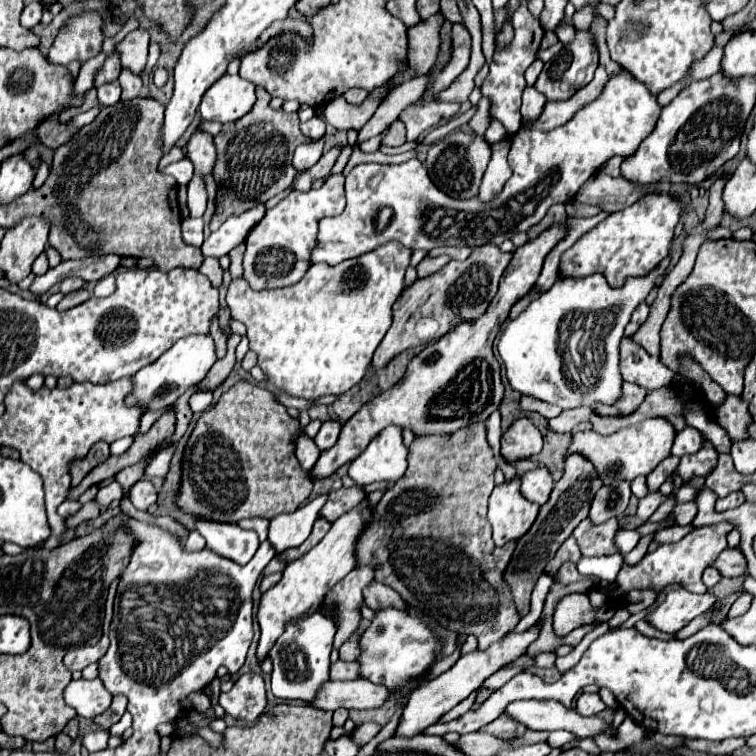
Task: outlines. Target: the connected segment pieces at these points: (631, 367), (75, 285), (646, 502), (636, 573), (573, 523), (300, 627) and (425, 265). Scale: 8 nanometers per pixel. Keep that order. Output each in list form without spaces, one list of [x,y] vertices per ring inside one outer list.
[[[624,336],[620,344],[620,370],[626,382],[634,382],[648,390],[664,388],[674,378],[674,372],[668,372],[660,358],[650,356],[628,336]]]
[[[66,278],[66,280],[62,280],[62,282],[58,282],[54,288],[50,288],[50,294],[46,294],[46,296],[42,296],[42,302],[46,302],[54,292],[62,292],[62,294],[70,294],[70,292],[74,292],[74,290],[80,290],[84,286],[84,280],[80,280],[80,278]]]
[[[659,491],[649,492],[647,496],[639,500],[636,516],[645,523],[668,496],[670,495],[662,495]]]
[[[720,522],[714,526],[700,526],[694,528],[690,534],[686,534],[680,542],[674,544],[660,544],[652,554],[646,554],[638,566],[622,566],[616,582],[608,588],[608,602],[616,608],[624,606],[624,594],[630,588],[664,588],[670,584],[680,584],[684,590],[702,594],[706,592],[706,586],[702,584],[702,572],[716,560],[716,556],[728,546],[726,536],[736,526],[732,522]]]
[[[578,454],[568,456],[566,464],[564,464],[564,474],[554,484],[554,490],[552,490],[548,502],[540,508],[540,514],[538,514],[536,522],[532,524],[532,528],[518,540],[516,550],[514,550],[514,558],[506,568],[506,582],[510,584],[512,598],[514,598],[516,608],[522,616],[528,614],[528,610],[530,610],[530,594],[532,594],[532,588],[534,588],[538,576],[542,574],[546,562],[554,558],[560,544],[588,516],[590,502],[600,488],[600,480],[594,474],[596,474],[596,470],[588,460],[584,460]]]
[[[310,614],[286,624],[282,636],[274,642],[268,656],[272,658],[272,694],[282,700],[312,700],[318,686],[328,682],[330,652],[336,626],[324,614]]]
[[[438,256],[438,258],[424,258],[416,268],[418,268],[418,278],[426,278],[432,276],[434,272],[442,270],[442,266],[446,266],[450,262],[450,256]]]

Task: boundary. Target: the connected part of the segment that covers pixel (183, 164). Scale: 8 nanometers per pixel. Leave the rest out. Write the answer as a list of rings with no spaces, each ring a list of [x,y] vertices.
[[[182,158],[180,162],[174,162],[174,164],[166,166],[166,168],[160,168],[160,172],[174,176],[180,186],[186,186],[190,182],[192,174],[194,174],[194,168],[192,168],[192,162],[188,158]]]

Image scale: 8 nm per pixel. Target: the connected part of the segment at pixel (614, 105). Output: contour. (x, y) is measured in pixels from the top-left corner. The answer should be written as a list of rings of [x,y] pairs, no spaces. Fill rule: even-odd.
[[[622,70],[622,74],[618,74],[618,76],[614,76],[614,78],[608,80],[608,84],[606,84],[602,96],[600,96],[598,100],[594,100],[592,104],[588,104],[586,108],[582,108],[568,124],[564,124],[564,126],[560,126],[560,128],[554,128],[554,130],[550,130],[550,132],[520,128],[520,130],[514,134],[514,138],[512,138],[512,148],[510,148],[510,154],[508,154],[508,162],[510,162],[510,168],[512,168],[512,176],[510,176],[510,180],[504,184],[504,190],[502,190],[498,196],[494,196],[490,202],[482,202],[482,200],[474,200],[474,198],[472,198],[472,200],[458,200],[458,198],[450,198],[450,196],[442,194],[442,192],[432,184],[432,180],[428,178],[428,172],[426,172],[424,164],[422,164],[420,160],[416,160],[416,158],[412,158],[412,160],[408,160],[408,162],[402,162],[402,164],[358,164],[358,166],[354,166],[352,172],[346,176],[346,200],[348,200],[348,204],[346,204],[344,212],[342,212],[340,216],[334,216],[334,218],[324,218],[324,220],[320,220],[320,230],[318,230],[318,236],[316,236],[316,246],[314,246],[312,252],[310,252],[310,264],[324,262],[324,264],[336,266],[336,264],[340,264],[340,262],[344,262],[344,260],[362,256],[362,254],[366,254],[366,252],[370,252],[370,250],[374,250],[374,248],[378,248],[378,246],[382,246],[382,244],[386,244],[386,242],[390,242],[390,240],[398,240],[398,242],[402,242],[404,246],[408,246],[408,248],[412,248],[412,250],[424,248],[426,252],[432,250],[432,248],[436,248],[436,244],[440,244],[440,246],[470,246],[470,248],[476,248],[476,246],[482,246],[482,244],[496,244],[496,246],[500,246],[504,240],[510,240],[516,232],[528,232],[532,226],[536,226],[536,224],[546,216],[546,212],[548,212],[548,208],[550,208],[552,204],[556,204],[556,202],[570,202],[570,200],[576,196],[576,192],[580,190],[580,186],[582,186],[596,170],[600,170],[606,160],[610,160],[612,156],[622,156],[622,158],[632,156],[632,154],[636,152],[638,144],[640,144],[646,136],[650,136],[650,132],[654,130],[658,116],[660,116],[660,106],[658,106],[658,102],[656,102],[656,96],[654,96],[654,94],[650,96],[650,92],[648,92],[648,88],[646,88],[644,84],[640,84],[628,70]],[[384,208],[390,208],[392,212],[380,214]]]

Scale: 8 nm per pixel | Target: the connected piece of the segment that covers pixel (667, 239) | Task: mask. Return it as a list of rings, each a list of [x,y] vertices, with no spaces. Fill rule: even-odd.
[[[648,194],[636,204],[610,214],[596,228],[586,232],[560,258],[560,278],[586,278],[602,272],[610,286],[622,286],[626,278],[648,276],[670,252],[680,206],[666,194]]]

